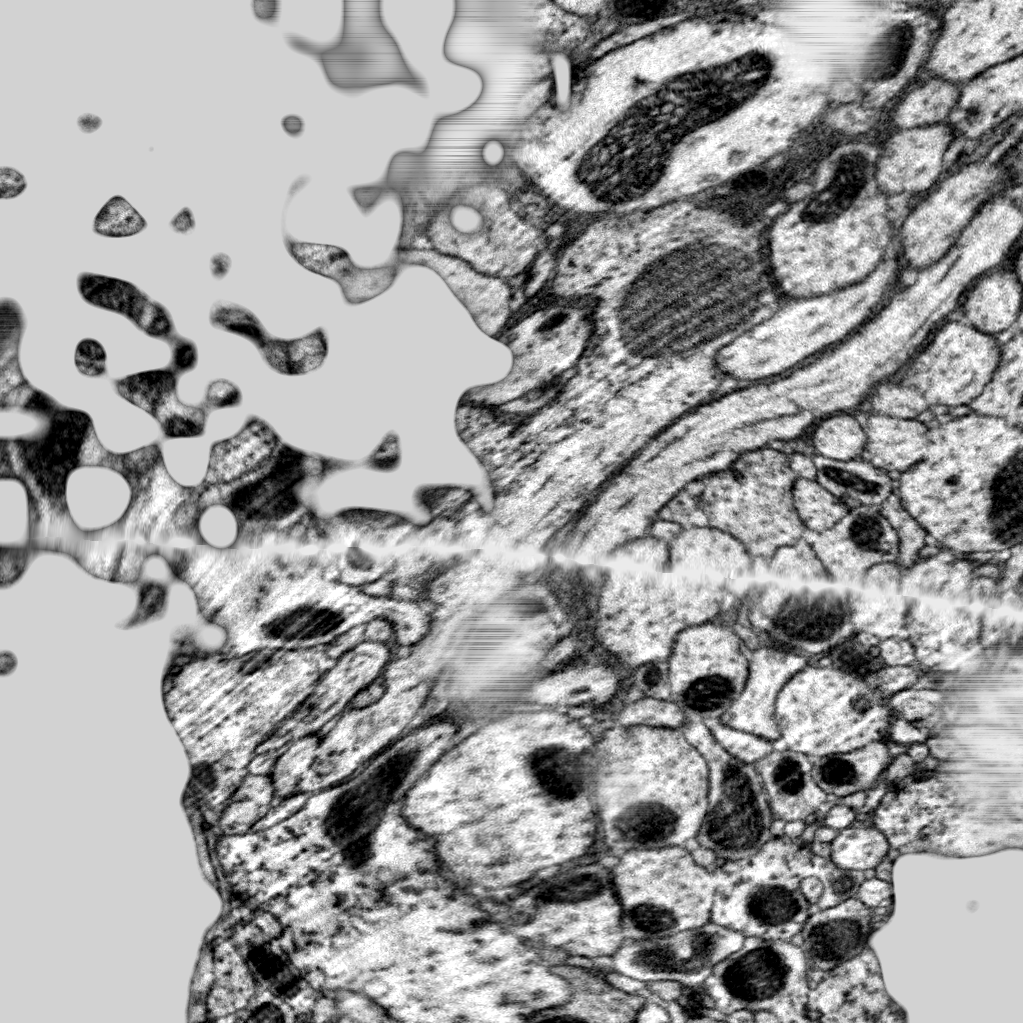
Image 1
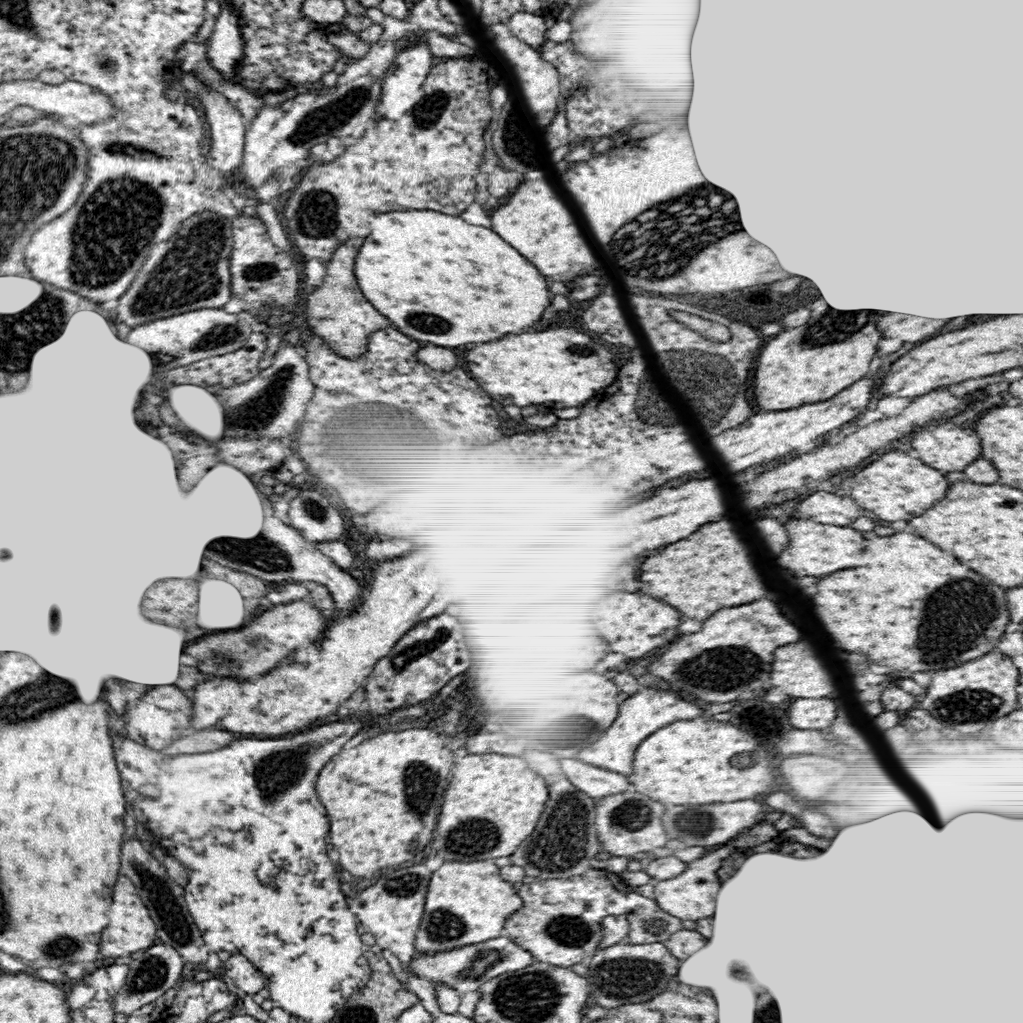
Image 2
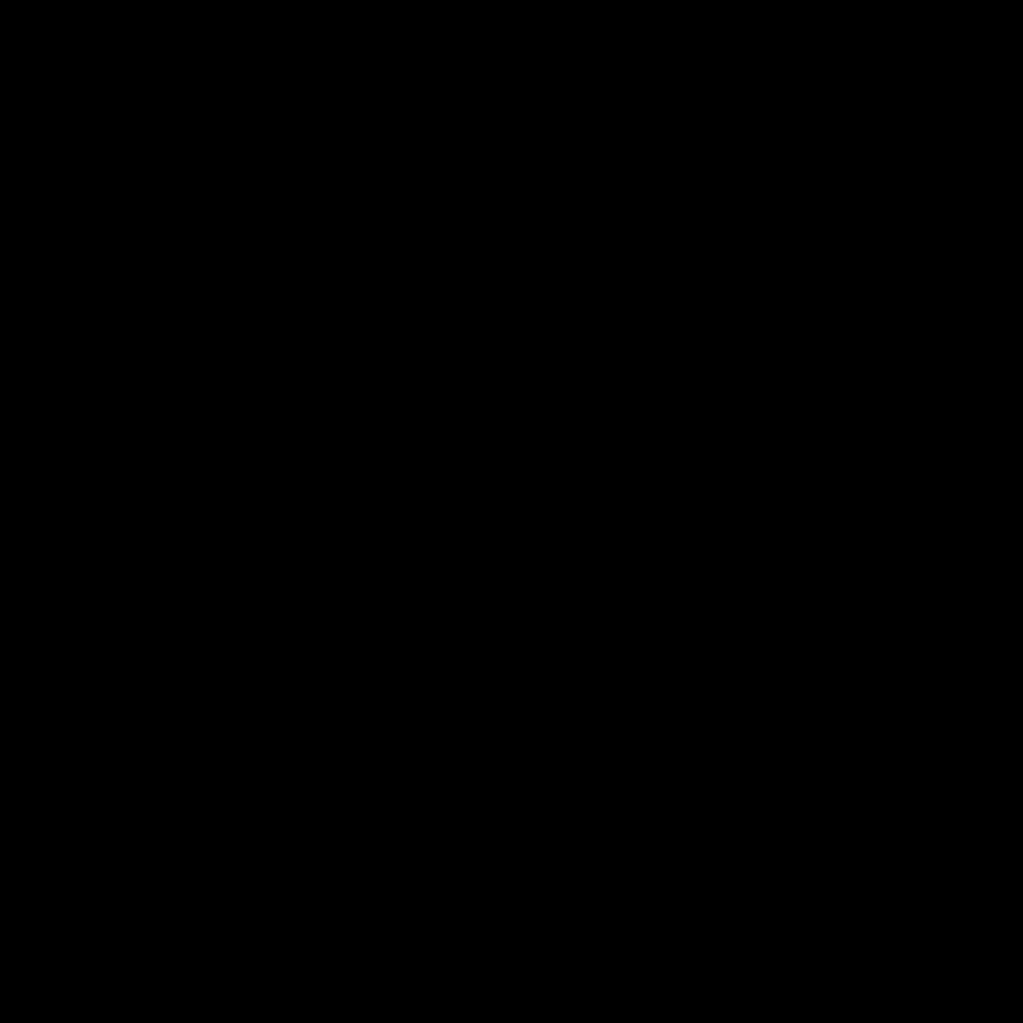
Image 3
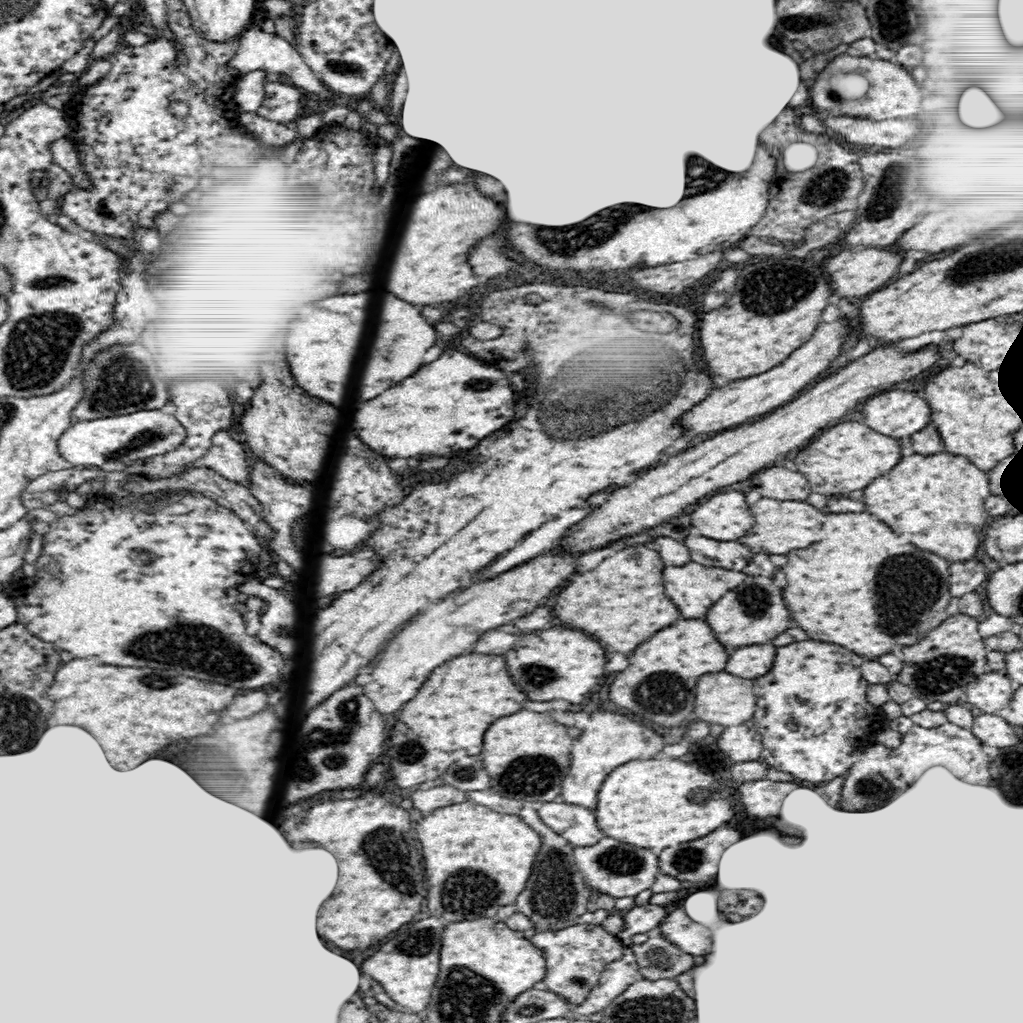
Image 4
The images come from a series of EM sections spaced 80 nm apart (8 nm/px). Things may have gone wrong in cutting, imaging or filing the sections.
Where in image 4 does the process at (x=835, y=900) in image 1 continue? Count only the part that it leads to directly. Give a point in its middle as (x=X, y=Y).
(x=658, y=959)

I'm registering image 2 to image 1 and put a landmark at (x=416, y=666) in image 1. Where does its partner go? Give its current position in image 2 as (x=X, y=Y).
(x=351, y=649)

